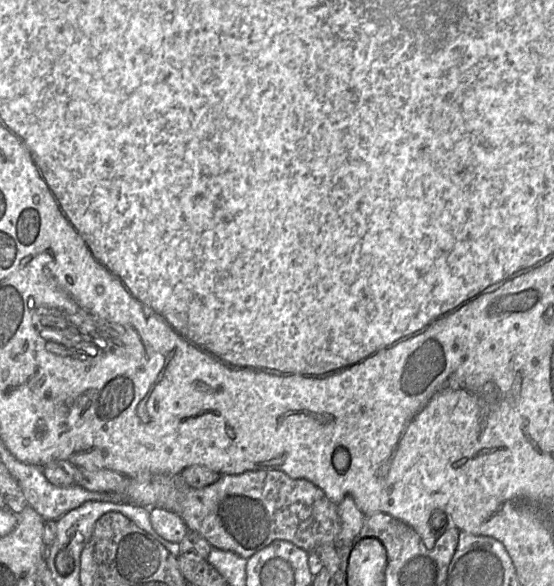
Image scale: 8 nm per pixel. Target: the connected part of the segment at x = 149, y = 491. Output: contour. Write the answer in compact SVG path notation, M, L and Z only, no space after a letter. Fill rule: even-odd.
M255 470L219 475L217 481L204 488L192 488L183 482L180 476L143 473L130 478L123 492L113 493L115 500L112 502L170 510L182 518L189 531L199 533L212 547L234 552L245 559L275 540L289 541L307 552L314 552L321 545L338 545L341 531L338 505L307 480L290 478L281 471Z

